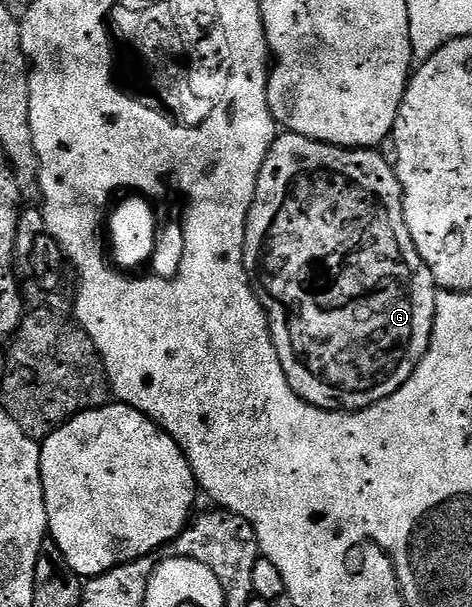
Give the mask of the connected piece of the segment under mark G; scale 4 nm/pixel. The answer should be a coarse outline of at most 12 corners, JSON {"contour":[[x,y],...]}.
{"contour":[[279,132],[242,248],[292,391],[434,325],[394,166]]}

